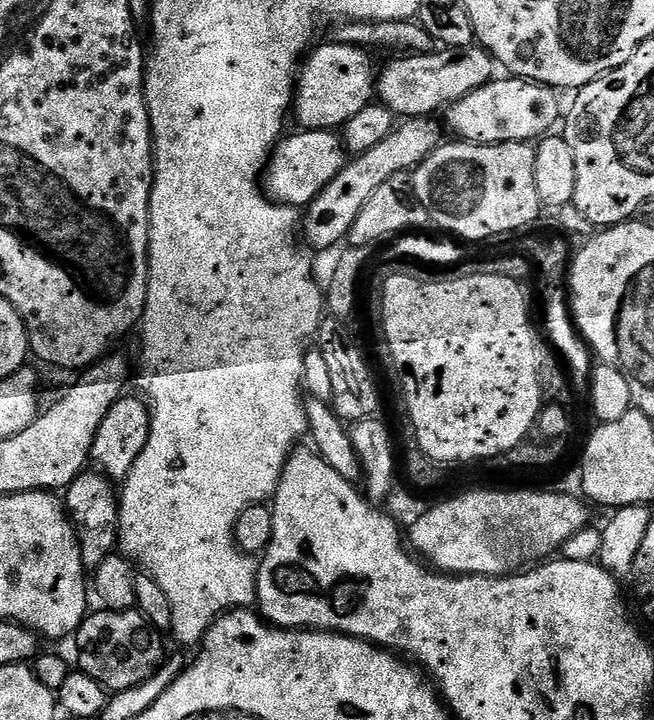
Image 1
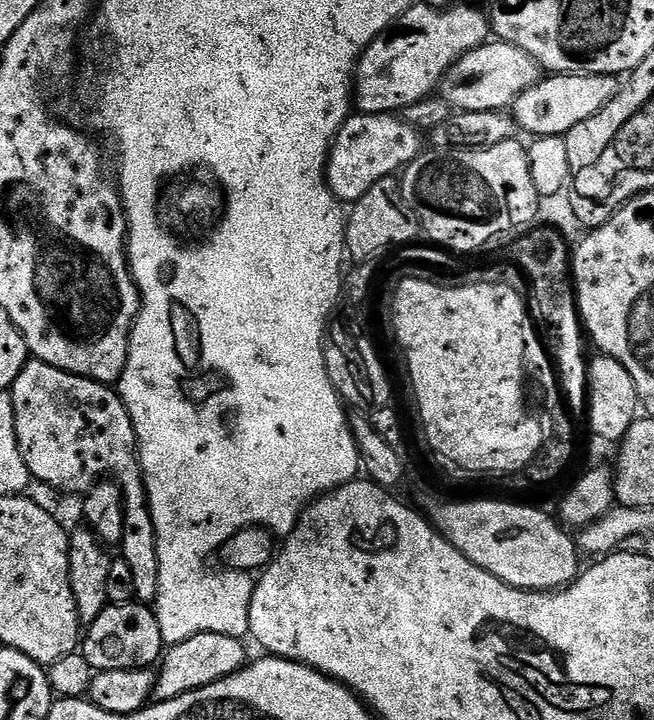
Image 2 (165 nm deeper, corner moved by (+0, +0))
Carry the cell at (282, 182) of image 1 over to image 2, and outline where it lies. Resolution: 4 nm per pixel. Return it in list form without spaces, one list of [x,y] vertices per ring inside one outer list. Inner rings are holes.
[[[356,112],[349,115],[328,152],[326,175],[330,190],[341,205],[355,204],[358,198],[362,198],[362,194],[366,194],[366,190],[370,190],[370,186],[374,186],[374,182],[382,182],[382,178],[396,176],[407,168],[422,151],[420,140],[421,133],[399,115],[386,112],[378,114]]]

